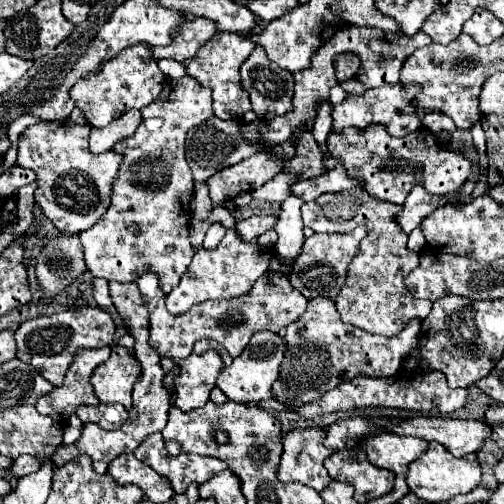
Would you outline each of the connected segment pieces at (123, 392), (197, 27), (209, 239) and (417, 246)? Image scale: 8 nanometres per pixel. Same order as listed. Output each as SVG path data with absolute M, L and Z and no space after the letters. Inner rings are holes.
M112 344L112 354L92 374L94 394L100 402L116 402L126 410L132 408L132 386L140 378L140 364L118 344Z
M194 18L184 26L180 26L176 34L172 34L172 42L168 46L152 48L152 56L154 60L170 58L170 60L186 62L194 58L198 46L206 44L214 34L216 34L216 24L212 20L208 22L208 18Z
M212 224L210 228L208 228L208 234L206 234L206 240L204 240L204 248L216 248L218 246L218 242L224 238L224 234L226 234L226 228L222 226L222 224Z
M420 228L412 230L412 232L410 232L410 238L408 238L408 248L410 248L412 252L420 252L424 246L426 246L426 240L424 240L422 230L420 230Z

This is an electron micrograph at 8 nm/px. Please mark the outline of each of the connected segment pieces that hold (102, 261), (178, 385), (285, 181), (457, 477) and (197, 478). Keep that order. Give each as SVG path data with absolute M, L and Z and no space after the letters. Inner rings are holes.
M184 76L182 80L170 80L160 92L160 98L156 98L152 106L146 106L142 110L142 122L136 128L134 136L120 140L116 142L116 146L112 146L114 152L122 154L122 164L116 182L112 184L110 208L104 212L104 218L100 218L100 222L80 234L84 258L92 276L116 282L134 282L142 274L154 272L160 280L160 288L164 290L164 294L170 294L170 290L178 286L182 274L186 272L194 256L194 248L188 242L188 226L192 220L192 210L188 204L192 198L194 182L190 166L184 158L184 140L190 128L208 120L210 116L214 116L214 112L212 94L208 88L200 86L190 76Z
M208 350L204 354L190 354L188 358L174 362L180 372L174 374L174 370L170 370L164 376L164 388L170 394L170 402L182 412L202 408L210 398L218 372L222 370L222 360L218 352Z
M280 172L280 174L276 174L276 178L268 180L264 186L256 188L252 192L252 198L282 204L292 194L292 184L296 184L296 182L298 182L296 174L284 174L284 172Z
M430 442L428 450L416 462L408 464L408 474L406 474L410 492L414 492L416 496L420 496L426 502L444 502L458 494L468 494L480 484L480 478L482 478L482 472L480 472L476 454L468 454L464 458L454 458L438 442Z
M150 434L134 452L138 460L154 468L160 476L168 478L174 492L184 492L190 482L204 484L214 474L226 470L226 462L210 456L198 456L198 454L180 454L170 456L164 448L162 434Z

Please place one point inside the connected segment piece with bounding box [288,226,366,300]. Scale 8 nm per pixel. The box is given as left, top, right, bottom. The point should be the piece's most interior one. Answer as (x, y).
(320, 270)

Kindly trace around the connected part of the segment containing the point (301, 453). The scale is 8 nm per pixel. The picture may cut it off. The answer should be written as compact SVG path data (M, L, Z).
M294 428L288 432L284 442L284 454L280 466L276 470L276 478L280 482L300 482L314 490L326 488L332 478L324 468L324 460L336 452L322 444L324 440L322 428Z

